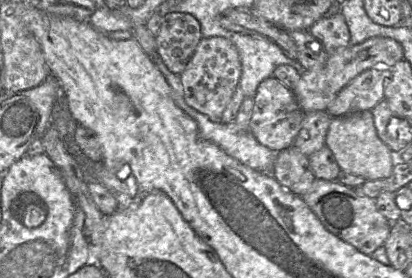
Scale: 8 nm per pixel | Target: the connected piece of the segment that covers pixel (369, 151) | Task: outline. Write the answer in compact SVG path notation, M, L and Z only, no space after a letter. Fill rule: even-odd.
M371 110L333 117L325 145L332 151L341 170L367 180L388 178L396 163L396 153L378 137Z

